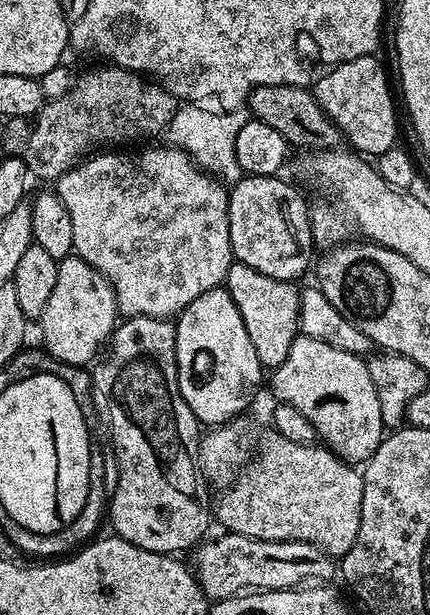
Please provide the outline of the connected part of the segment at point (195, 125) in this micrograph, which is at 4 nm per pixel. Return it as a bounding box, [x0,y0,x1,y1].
[167,103,250,182]

